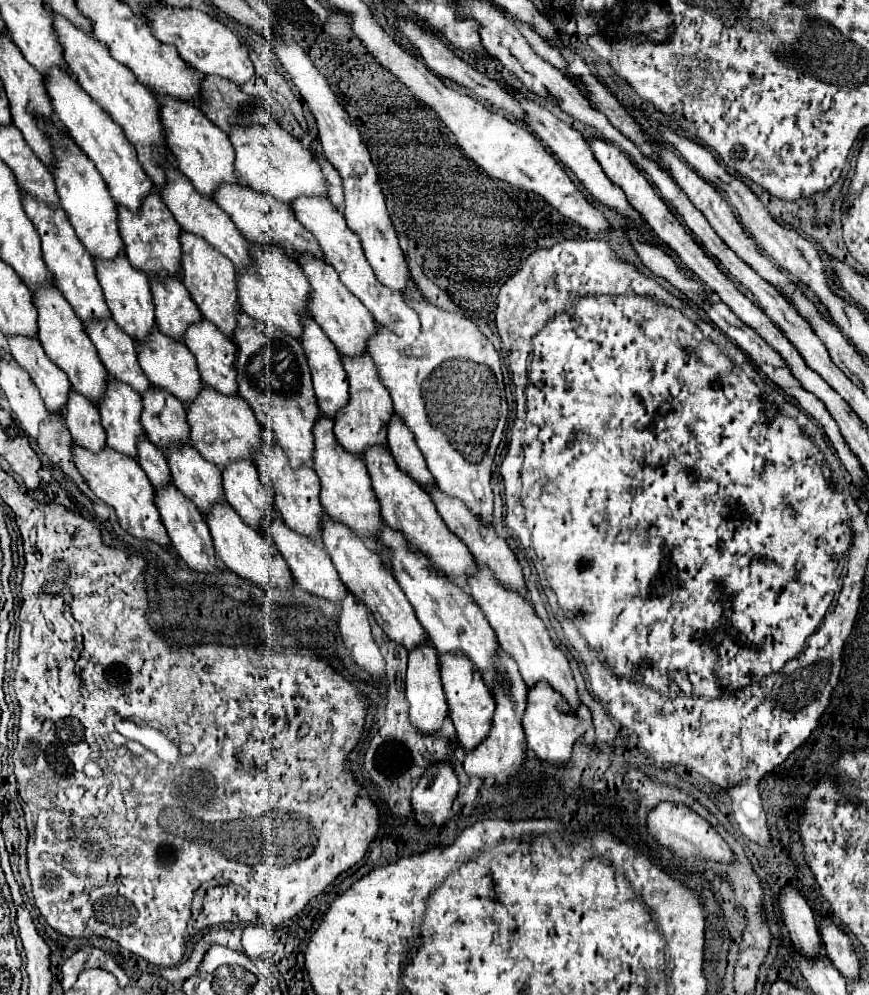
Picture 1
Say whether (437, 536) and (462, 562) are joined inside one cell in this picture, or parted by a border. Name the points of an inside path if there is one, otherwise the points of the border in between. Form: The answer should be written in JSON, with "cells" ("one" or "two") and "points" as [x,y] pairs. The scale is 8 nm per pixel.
{"cells":"one","points":[[446,542]]}

